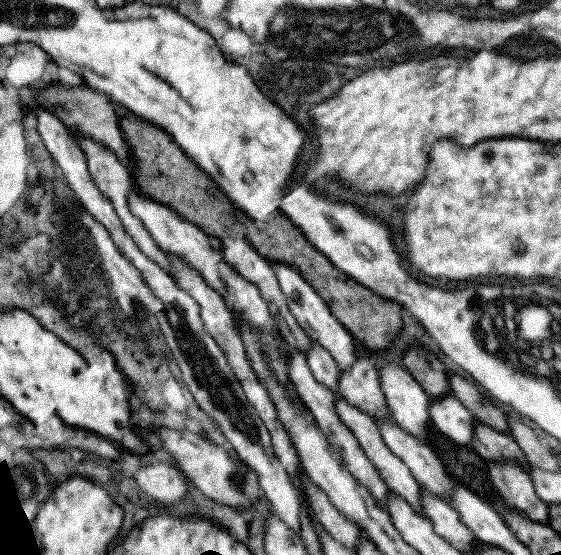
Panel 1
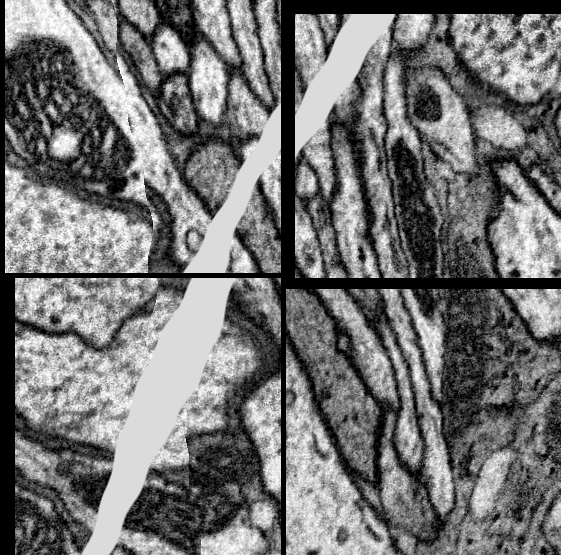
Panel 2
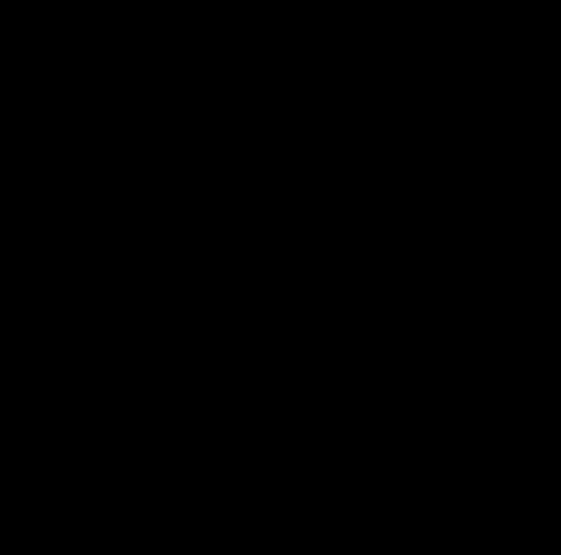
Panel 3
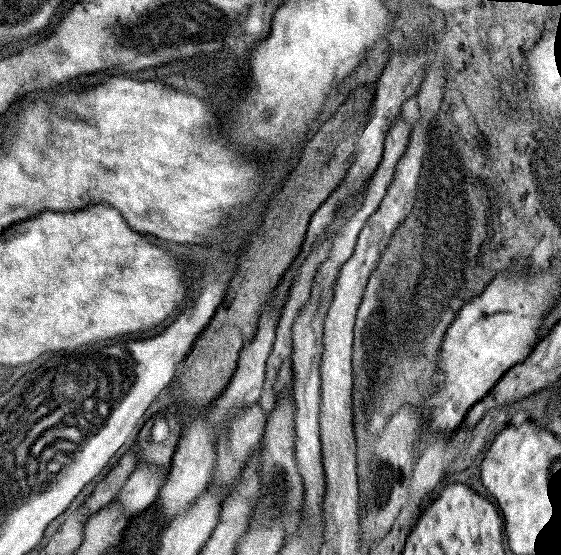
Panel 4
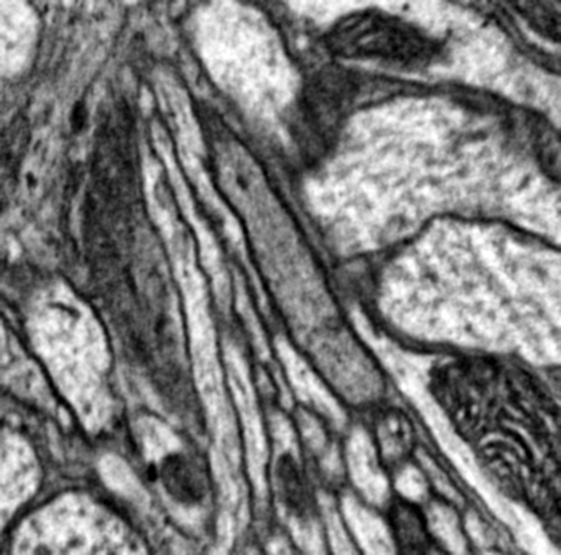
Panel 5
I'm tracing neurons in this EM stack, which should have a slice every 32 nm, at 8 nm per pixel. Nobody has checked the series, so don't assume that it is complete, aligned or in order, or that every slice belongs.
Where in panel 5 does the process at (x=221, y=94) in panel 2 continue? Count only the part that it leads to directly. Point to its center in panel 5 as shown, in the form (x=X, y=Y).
(x=371, y=481)

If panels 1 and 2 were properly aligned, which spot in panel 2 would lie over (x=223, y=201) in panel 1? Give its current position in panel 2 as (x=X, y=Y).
(x=319, y=381)

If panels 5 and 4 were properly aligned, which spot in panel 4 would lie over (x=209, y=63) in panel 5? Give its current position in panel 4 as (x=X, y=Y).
(x=354, y=47)

